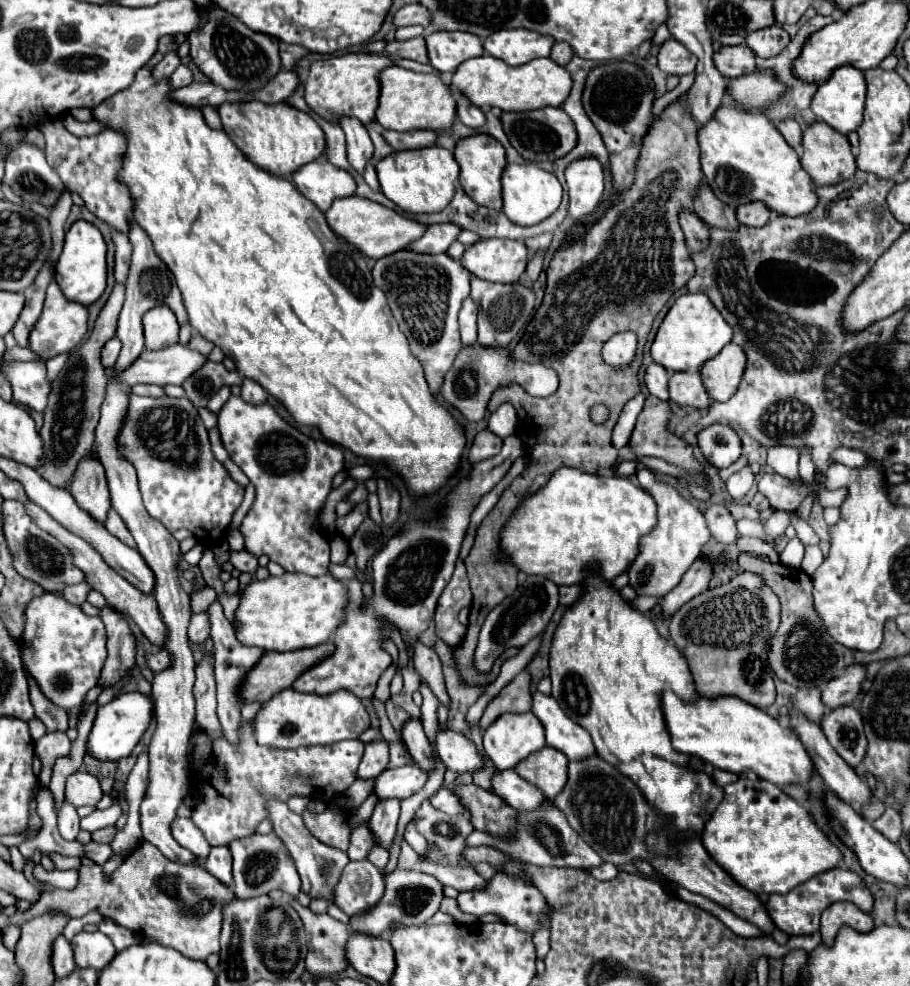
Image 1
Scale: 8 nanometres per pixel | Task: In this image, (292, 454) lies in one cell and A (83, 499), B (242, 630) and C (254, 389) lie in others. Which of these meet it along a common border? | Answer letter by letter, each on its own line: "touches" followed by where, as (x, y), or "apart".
A: apart
B: touches (306, 573)
C: touches (251, 402)

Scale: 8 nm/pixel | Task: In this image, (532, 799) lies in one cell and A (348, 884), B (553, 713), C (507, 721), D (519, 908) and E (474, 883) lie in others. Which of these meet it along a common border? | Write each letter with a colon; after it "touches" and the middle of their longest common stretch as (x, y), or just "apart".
A: apart
B: apart
C: touches (505, 768)
D: apart
E: apart

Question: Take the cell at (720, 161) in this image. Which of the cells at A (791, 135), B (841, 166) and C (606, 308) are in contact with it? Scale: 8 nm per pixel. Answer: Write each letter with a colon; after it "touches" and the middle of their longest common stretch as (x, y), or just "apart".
A: touches (786, 141)
B: touches (805, 170)
C: touches (700, 153)

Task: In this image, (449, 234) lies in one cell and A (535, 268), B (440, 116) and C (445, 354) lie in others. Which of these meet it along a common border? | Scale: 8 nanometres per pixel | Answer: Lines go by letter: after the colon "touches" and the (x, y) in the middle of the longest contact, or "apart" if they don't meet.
A: apart
B: apart
C: touches (424, 253)

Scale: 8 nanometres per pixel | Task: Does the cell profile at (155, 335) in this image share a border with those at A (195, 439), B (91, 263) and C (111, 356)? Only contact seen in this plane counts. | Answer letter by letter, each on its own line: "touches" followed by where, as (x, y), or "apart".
A: apart
B: apart
C: apart

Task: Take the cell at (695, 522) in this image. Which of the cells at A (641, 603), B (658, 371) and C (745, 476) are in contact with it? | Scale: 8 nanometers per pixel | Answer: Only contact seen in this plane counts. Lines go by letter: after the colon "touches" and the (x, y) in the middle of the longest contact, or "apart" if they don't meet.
A: touches (651, 595)
B: apart
C: apart

